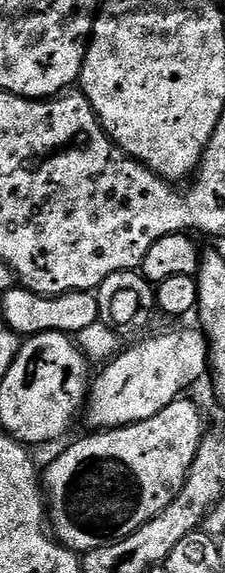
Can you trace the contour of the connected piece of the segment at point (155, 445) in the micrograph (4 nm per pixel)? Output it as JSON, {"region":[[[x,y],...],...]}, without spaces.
{"region":[[[186,400],[173,401],[168,407],[164,407],[164,411],[160,411],[160,415],[152,415],[152,419],[144,419],[140,423],[132,423],[119,429],[87,432],[87,437],[82,437],[79,441],[72,442],[47,469],[44,469],[44,497],[48,502],[48,521],[52,526],[53,536],[61,544],[81,555],[101,545],[108,545],[112,541],[121,541],[123,537],[132,535],[140,527],[144,527],[153,517],[160,515],[176,500],[179,491],[186,486],[186,476],[190,473],[192,463],[198,457],[198,448],[204,436],[202,413],[192,402]]]}

